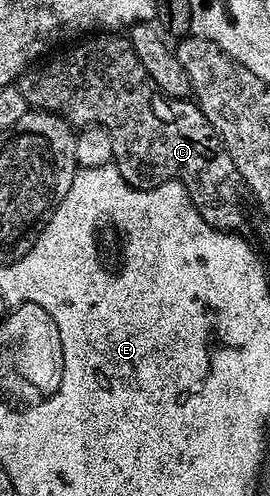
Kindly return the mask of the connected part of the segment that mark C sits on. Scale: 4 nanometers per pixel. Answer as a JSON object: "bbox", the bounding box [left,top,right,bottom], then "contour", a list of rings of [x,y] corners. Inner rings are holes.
{"bbox":[16,32,246,232],"contour":[[[102,32],[87,37],[83,42],[86,42],[83,46],[48,63],[43,70],[31,69],[18,79],[16,86],[22,89],[22,98],[27,102],[25,105],[58,114],[75,128],[101,127],[111,137],[113,165],[118,167],[127,184],[138,190],[151,190],[165,182],[181,182],[208,225],[227,232],[241,231],[246,222],[246,206],[242,203],[243,180],[236,164],[232,164],[226,145],[212,124],[208,124],[198,103],[184,98],[167,98],[164,92],[160,92],[160,88],[156,88],[156,80],[148,76],[144,64],[140,64],[136,52],[132,52],[129,37],[118,32]]]}

